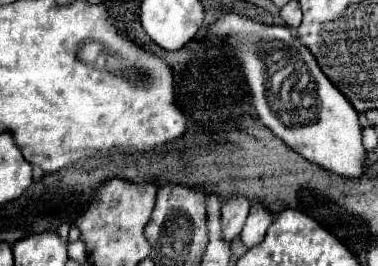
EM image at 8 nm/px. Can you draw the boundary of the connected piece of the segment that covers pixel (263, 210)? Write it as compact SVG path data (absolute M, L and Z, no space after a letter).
M255 201L251 205L251 211L249 211L249 217L245 221L245 227L241 231L241 239L247 247L253 247L255 243L263 241L265 233L267 233L267 227L271 225L273 217L271 213L267 211L267 207L263 207L263 203Z

